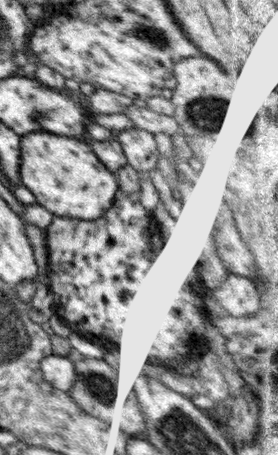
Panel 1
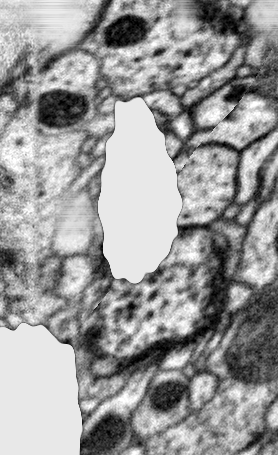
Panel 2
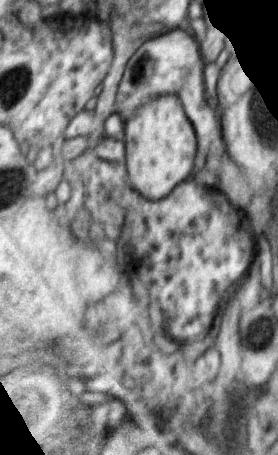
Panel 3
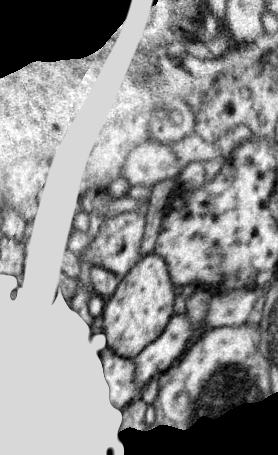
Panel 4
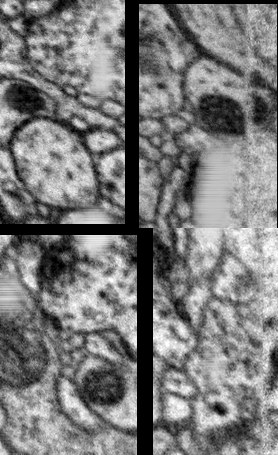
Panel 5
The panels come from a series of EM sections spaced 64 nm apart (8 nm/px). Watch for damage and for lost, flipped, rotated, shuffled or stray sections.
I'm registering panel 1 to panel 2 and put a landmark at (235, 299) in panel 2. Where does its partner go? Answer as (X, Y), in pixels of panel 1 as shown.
(33, 289)

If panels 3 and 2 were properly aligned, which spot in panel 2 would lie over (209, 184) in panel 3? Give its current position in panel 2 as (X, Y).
(215, 244)

